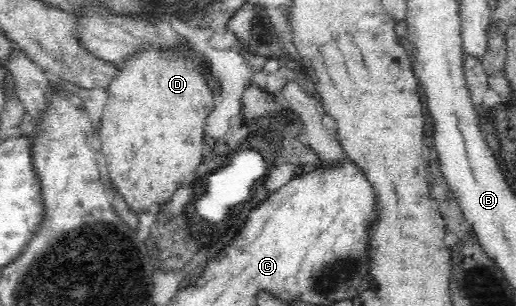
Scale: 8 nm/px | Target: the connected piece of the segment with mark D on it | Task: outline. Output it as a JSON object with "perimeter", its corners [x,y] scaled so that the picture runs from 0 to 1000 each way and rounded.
{"perimeter":[[[378,150],[277,154],[246,180],[205,288],[211,314],[200,350],[186,438],[186,477],[203,572],[262,696],[289,693],[297,667],[318,673],[339,621],[364,592],[393,516],[397,392],[413,359],[417,307],[401,235],[409,199]]]}

